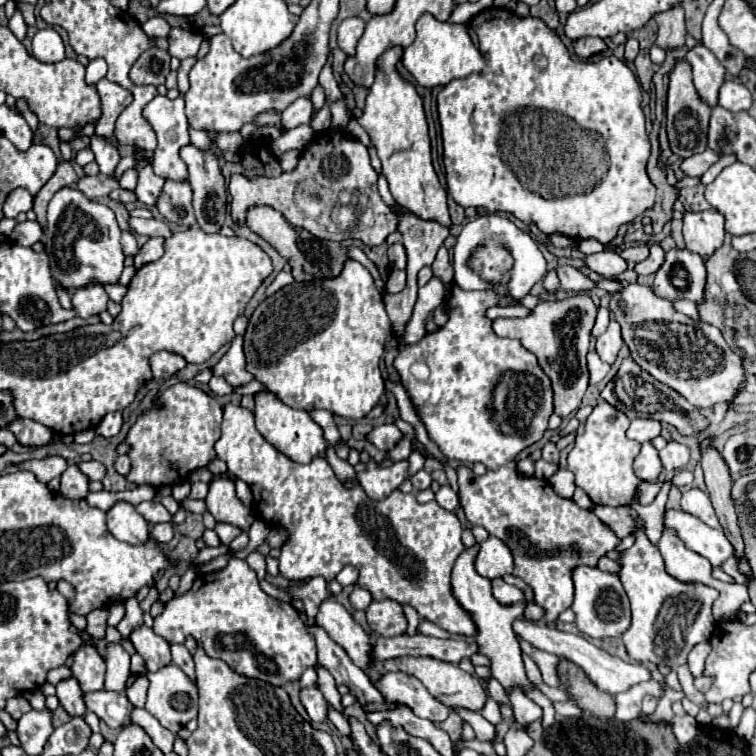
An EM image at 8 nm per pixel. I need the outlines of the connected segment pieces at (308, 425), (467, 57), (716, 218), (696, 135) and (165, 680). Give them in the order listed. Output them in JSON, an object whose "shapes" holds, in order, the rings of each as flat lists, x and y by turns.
{"shapes":[[[258,391,254,395,256,401,256,429,262,433,262,437,272,443,278,451,282,451,284,455,288,455,290,459,298,461,298,463,308,463,314,457,322,455,324,449,328,447,322,429,318,423,312,421,312,417,306,411,298,411,298,409,290,409,288,405,284,405,272,391]],[[430,13,422,15,416,21,416,41,404,49,402,63,412,73,416,83,426,89,446,85,452,79,468,77,468,75,484,69,484,57,472,45,466,25,442,23,442,21,436,21]],[[688,211,684,213,684,241,686,247,706,259,724,241,724,219,720,211]],[[678,59,674,63,674,69,670,71,666,119,668,119,668,141,670,141,670,149,680,159,690,157,694,153,702,153,706,149,706,131,708,131,710,111,712,111,712,107,706,107,706,103,702,103,702,97,698,95,698,91,694,91,690,63,686,63,684,59]],[[166,665,156,673,148,673,148,681,146,711,166,729,178,733,190,719,196,719,198,687,178,665]]]}

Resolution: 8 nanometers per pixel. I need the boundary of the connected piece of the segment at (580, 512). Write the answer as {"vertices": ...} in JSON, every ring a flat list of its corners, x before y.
{"vertices":[[514,461,486,475,474,475,470,467,458,467,458,487,466,519,472,525,484,527,512,549,514,575,534,589,534,601,546,609,546,617,538,625,556,621,558,613,572,605,572,569,578,565,596,567,598,559,620,543,592,511,558,497,544,479,520,475]]}

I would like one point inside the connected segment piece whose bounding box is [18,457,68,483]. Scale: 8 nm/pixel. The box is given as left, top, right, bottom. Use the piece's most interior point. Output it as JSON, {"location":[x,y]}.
{"location":[45,470]}

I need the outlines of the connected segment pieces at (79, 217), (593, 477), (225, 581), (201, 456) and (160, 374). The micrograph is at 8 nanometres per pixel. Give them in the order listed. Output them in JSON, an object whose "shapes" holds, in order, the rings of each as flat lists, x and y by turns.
{"shapes":[[[62,187,48,205,46,225,46,255,50,259,52,277,68,291,80,289,90,281,118,283,124,269,124,253,120,247,120,227,114,211,102,203,90,201,80,189]],[[600,399,588,415,584,431,576,435,574,447,568,453,568,469,576,475,576,485,584,489,596,505,618,507,634,501,640,479,632,471,632,461,640,453,640,443,626,439,628,425,630,419,622,411]],[[230,557,230,573,214,571,208,575,208,583,194,583,194,587,186,595,170,599,164,605,162,615,154,619,152,629,170,643,184,643,184,637,192,635,198,643,202,643,204,651,210,657,226,661,240,675,262,679,278,687,288,681,298,681,304,669,316,663,316,643,306,633,300,613,290,603,282,603,280,599,266,595,258,585,256,573,248,567,244,559,238,557]],[[176,383,170,389,162,393,162,409,152,407,146,415,138,417,134,427,130,429,126,443,130,445,130,459,132,459,132,471,126,475,128,481,142,485,148,483,152,487,160,485,174,485,186,481,184,477,194,471,196,467,208,465,208,461,216,455,214,443,220,439,220,423,222,423,222,407,212,395,206,395,202,389,192,387,188,383]],[[158,351,150,357,150,367,152,367,152,373,154,373,154,381,158,381,158,383,168,381,172,375,182,371,186,365,188,363,186,363,186,359,182,359,182,355,170,353,170,351]]]}

